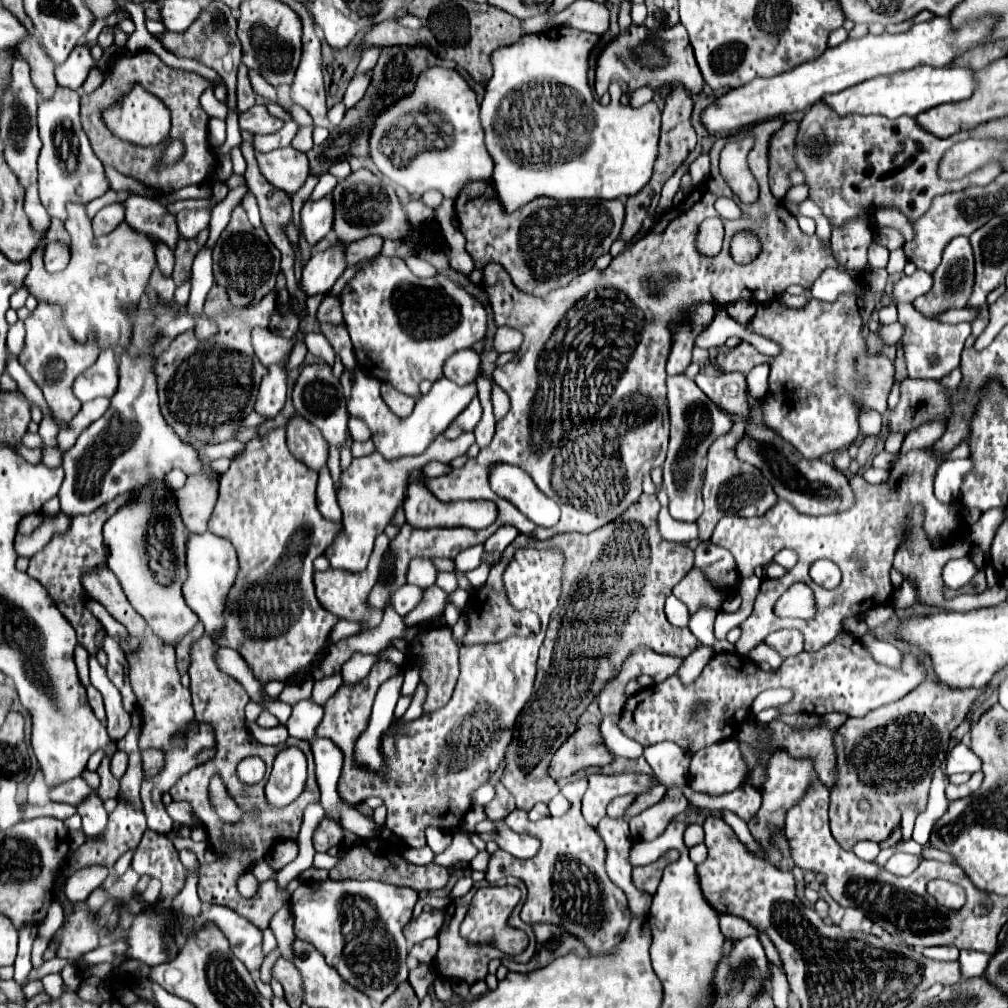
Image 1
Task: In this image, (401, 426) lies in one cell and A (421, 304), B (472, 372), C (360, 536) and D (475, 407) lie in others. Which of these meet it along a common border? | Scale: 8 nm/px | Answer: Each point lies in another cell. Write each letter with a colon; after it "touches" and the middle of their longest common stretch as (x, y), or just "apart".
A: touches (368, 373)
B: touches (458, 383)
C: touches (407, 455)
D: touches (459, 414)

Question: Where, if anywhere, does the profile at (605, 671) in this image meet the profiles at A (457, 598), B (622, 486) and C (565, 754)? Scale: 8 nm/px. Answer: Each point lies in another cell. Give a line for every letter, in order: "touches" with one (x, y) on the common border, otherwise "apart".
A: touches (467, 602)
B: touches (602, 525)
C: touches (565, 740)

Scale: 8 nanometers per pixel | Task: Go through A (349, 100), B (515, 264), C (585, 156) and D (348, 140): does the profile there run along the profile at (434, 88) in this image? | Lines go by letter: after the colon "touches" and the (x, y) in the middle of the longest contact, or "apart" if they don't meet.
A: apart
B: touches (468, 182)
C: touches (485, 143)
D: touches (403, 98)

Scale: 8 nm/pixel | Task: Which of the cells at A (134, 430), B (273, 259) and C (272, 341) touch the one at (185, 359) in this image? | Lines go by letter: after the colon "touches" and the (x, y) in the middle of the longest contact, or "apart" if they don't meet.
A: touches (161, 412)
B: touches (247, 306)
C: touches (254, 350)

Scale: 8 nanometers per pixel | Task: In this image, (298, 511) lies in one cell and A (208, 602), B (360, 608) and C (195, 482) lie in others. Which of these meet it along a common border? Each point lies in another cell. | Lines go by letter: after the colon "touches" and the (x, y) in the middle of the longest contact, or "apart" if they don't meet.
A: touches (235, 578)
B: touches (319, 600)
C: touches (214, 506)

